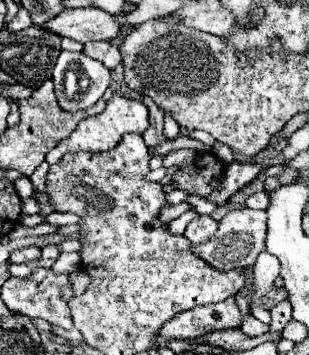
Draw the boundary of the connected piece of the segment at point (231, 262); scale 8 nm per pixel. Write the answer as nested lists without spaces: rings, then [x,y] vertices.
[[[247,207],[229,211],[221,221],[219,229],[215,231],[217,243],[197,243],[191,245],[191,251],[201,257],[205,263],[215,267],[217,271],[231,271],[237,267],[251,267],[261,251],[265,251],[265,233],[267,233],[267,213],[265,211],[253,211]]]

